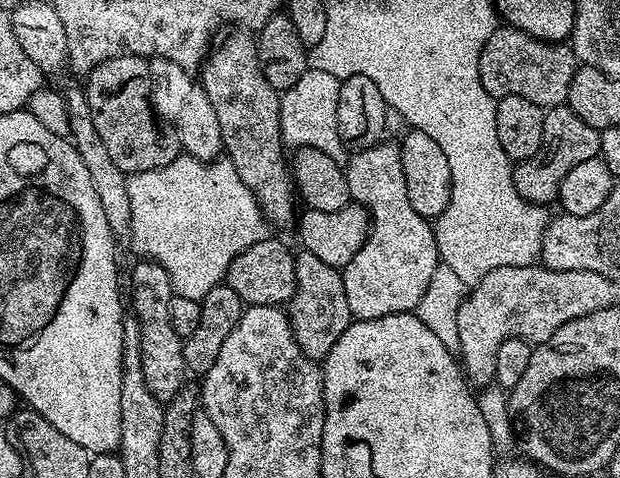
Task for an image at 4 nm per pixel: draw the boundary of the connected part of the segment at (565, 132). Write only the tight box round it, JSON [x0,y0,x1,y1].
[514,105,602,204]

